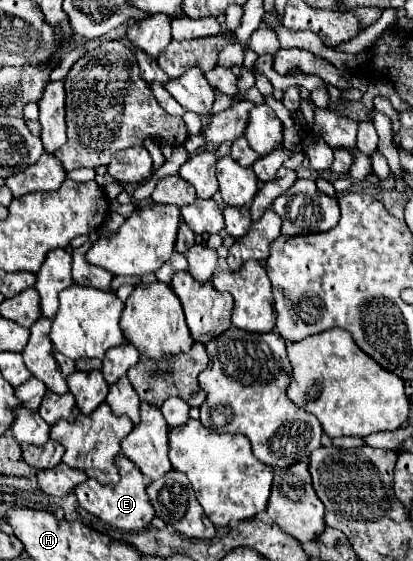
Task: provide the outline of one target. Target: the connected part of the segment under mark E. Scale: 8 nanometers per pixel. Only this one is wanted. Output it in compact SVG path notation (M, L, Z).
M122 454L116 456L116 466L120 470L120 482L118 484L102 486L90 478L90 480L78 484L74 488L74 494L80 502L80 506L84 510L88 510L90 514L98 516L102 522L108 522L108 524L118 526L120 530L128 530L128 532L144 530L150 524L150 520L154 518L154 510L152 510L152 506L148 502L148 494L146 494L146 480L144 480L142 472L138 470L138 466L132 464L132 460L128 460Z

